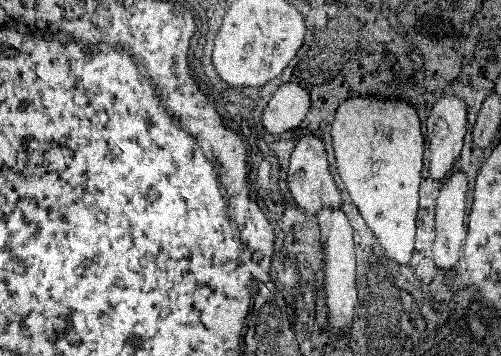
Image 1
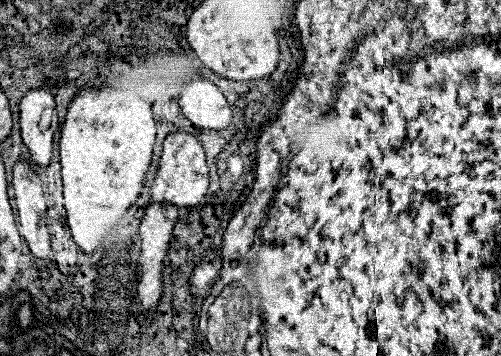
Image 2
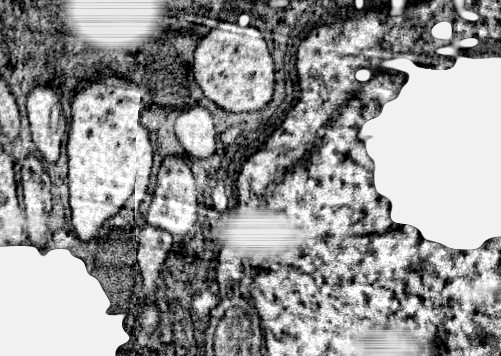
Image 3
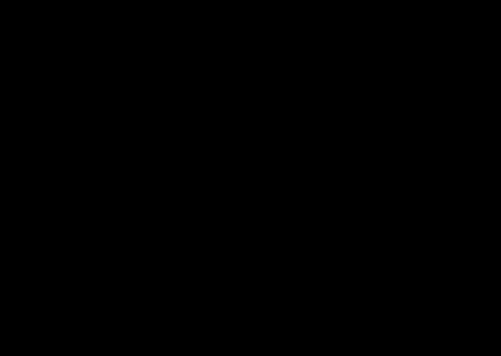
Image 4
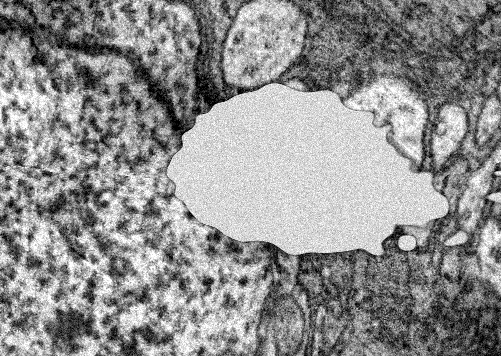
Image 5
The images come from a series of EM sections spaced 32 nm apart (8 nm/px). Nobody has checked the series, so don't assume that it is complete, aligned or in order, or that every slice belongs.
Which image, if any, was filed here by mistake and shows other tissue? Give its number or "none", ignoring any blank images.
none

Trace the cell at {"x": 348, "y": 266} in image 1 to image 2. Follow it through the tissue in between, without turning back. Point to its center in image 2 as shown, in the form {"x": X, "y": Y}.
{"x": 156, "y": 227}

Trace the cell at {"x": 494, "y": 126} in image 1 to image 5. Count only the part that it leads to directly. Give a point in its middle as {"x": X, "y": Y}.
{"x": 490, "y": 119}

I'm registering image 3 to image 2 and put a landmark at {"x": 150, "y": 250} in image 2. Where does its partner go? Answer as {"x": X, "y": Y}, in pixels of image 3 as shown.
{"x": 148, "y": 280}

